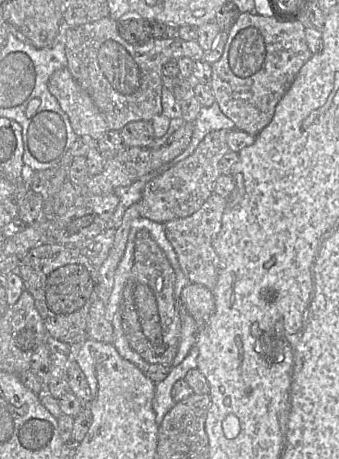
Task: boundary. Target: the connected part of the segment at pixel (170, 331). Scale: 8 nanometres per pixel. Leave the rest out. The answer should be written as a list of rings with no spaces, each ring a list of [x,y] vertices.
[[[139,230],[133,265],[123,286],[118,311],[129,346],[149,364],[170,365],[178,351],[181,320],[174,297],[175,280],[175,272],[162,249],[147,230]]]

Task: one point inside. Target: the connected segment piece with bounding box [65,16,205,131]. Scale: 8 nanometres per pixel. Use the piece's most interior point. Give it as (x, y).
(123, 80)

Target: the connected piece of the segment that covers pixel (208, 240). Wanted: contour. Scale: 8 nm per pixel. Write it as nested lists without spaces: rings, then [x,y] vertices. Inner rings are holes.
[[[212,193],[206,201],[191,215],[168,221],[164,224],[166,237],[172,245],[180,268],[190,283],[201,284],[212,290],[218,277],[218,257],[213,241],[221,228],[221,218],[226,199]]]

